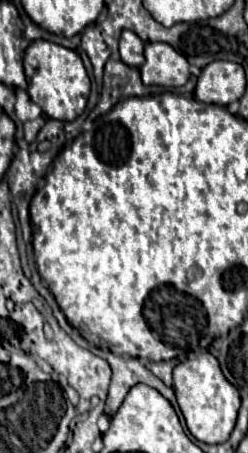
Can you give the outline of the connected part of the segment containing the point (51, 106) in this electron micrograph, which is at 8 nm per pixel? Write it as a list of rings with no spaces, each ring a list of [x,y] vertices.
[[[34,40],[24,54],[24,72],[28,82],[28,96],[42,112],[56,120],[74,120],[86,108],[90,94],[90,78],[82,64],[82,58],[60,44],[48,40]]]

